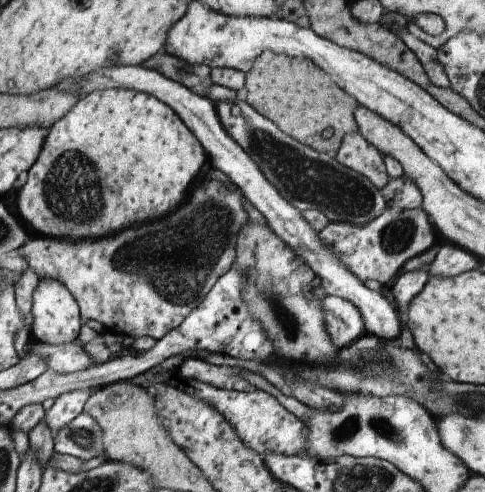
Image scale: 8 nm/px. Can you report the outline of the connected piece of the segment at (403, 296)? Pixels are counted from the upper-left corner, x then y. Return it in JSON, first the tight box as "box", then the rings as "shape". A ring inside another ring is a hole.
{"box":[392,265,429,314],"shape":[[[428,265],[414,270],[414,272],[404,272],[398,276],[396,284],[392,286],[392,296],[398,305],[397,310],[404,314],[410,302],[422,292],[424,286],[429,281]]]}

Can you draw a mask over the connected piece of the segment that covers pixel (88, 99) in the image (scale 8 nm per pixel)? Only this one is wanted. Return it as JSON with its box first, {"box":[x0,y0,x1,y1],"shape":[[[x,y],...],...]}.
{"box":[18,89,204,239],"shape":[[[133,89],[96,90],[81,96],[78,104],[49,129],[38,159],[28,170],[26,184],[18,191],[18,216],[34,235],[46,239],[102,238],[174,210],[204,162],[200,140],[172,107]]]}

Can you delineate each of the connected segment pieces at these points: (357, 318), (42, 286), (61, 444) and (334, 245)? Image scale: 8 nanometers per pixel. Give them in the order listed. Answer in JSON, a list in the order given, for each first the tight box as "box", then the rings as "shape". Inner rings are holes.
[{"box":[323,295,364,350],"shape":[[[328,295],[323,301],[324,324],[337,350],[353,345],[364,334],[364,319],[354,303]]]},{"box":[30,278,82,345],"shape":[[[52,278],[40,279],[34,292],[31,312],[34,317],[30,330],[33,341],[48,345],[71,344],[77,341],[82,326],[80,304],[62,282]]]},{"box":[53,412,106,461],"shape":[[[85,412],[76,416],[54,435],[53,448],[59,454],[71,455],[82,461],[106,455],[105,434],[101,424]]]},{"box":[318,207,434,286],"shape":[[[387,207],[378,218],[364,226],[344,222],[329,222],[318,238],[330,248],[330,252],[344,262],[362,283],[376,280],[383,286],[390,282],[398,270],[414,257],[418,257],[434,246],[434,230],[432,222],[423,208],[398,209]]]}]

